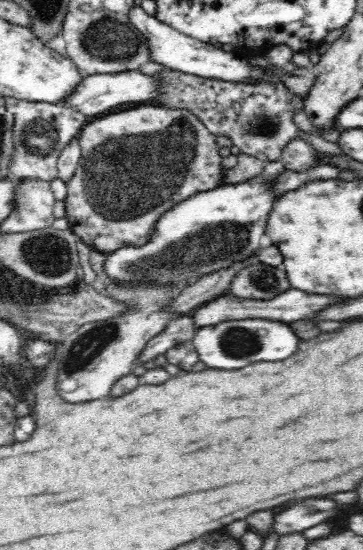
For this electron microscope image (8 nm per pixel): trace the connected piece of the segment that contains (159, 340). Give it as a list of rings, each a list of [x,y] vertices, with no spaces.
[[[192,313],[171,318],[143,349],[140,361],[137,365],[149,361],[158,355],[166,355],[166,351],[181,342],[191,342],[197,333],[197,324]]]

